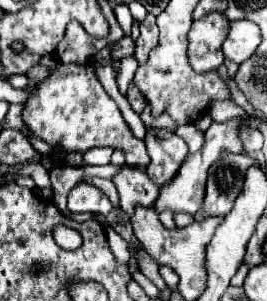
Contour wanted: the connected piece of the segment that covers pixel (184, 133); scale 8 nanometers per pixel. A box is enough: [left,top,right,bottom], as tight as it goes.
[175,123,203,153]

